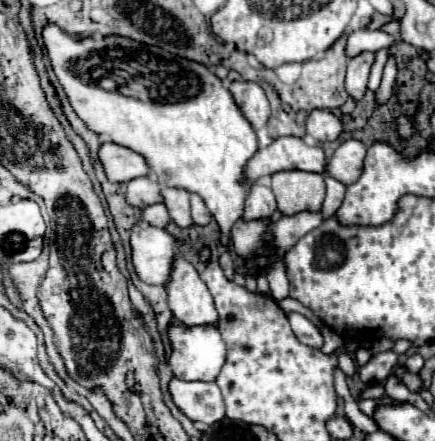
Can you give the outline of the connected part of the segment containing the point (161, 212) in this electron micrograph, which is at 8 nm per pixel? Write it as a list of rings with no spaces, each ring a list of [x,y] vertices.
[[[157,203],[157,205],[149,205],[143,209],[143,219],[155,227],[167,227],[171,223],[169,211],[165,205]]]

